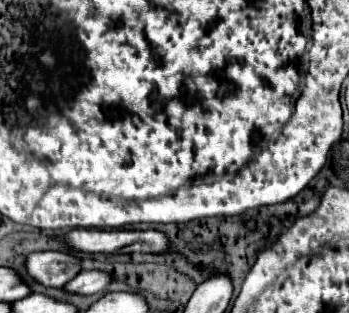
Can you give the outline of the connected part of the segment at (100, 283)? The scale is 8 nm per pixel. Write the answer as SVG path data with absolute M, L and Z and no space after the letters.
M84 270L74 280L70 280L66 284L66 290L86 296L86 294L96 294L96 292L106 290L110 282L112 282L112 276L108 272L102 272L102 270Z

